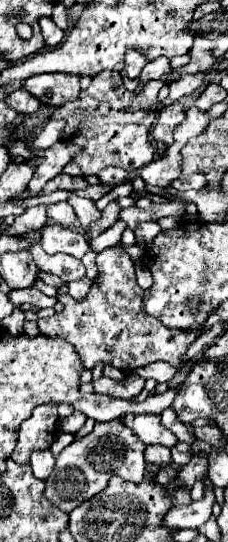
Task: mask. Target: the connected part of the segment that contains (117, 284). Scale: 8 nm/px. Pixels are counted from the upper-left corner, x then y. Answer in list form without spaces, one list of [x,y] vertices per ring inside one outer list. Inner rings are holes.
[[[111,246],[103,250],[97,264],[99,276],[97,280],[93,280],[87,298],[75,302],[69,294],[57,294],[59,302],[65,308],[53,318],[37,322],[41,334],[71,342],[81,356],[85,368],[93,368],[97,362],[103,362],[113,364],[119,370],[135,370],[157,360],[171,366],[181,366],[185,350],[197,336],[201,336],[201,332],[167,330],[157,318],[151,318],[143,312],[143,290],[137,286],[133,262],[121,246]]]

